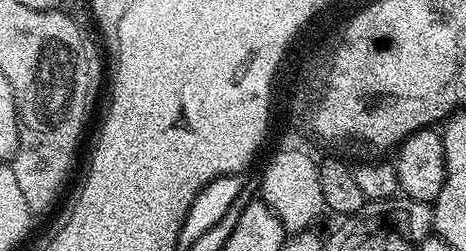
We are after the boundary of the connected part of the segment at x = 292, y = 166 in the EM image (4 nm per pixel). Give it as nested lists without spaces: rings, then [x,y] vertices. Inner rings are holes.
[[[298,149],[277,152],[269,159],[265,172],[260,172],[261,188],[259,197],[279,217],[285,226],[286,232],[296,233],[307,231],[314,226],[313,223],[321,214],[326,214],[327,208],[323,197],[323,185],[319,185],[319,163],[308,155],[308,150]]]

